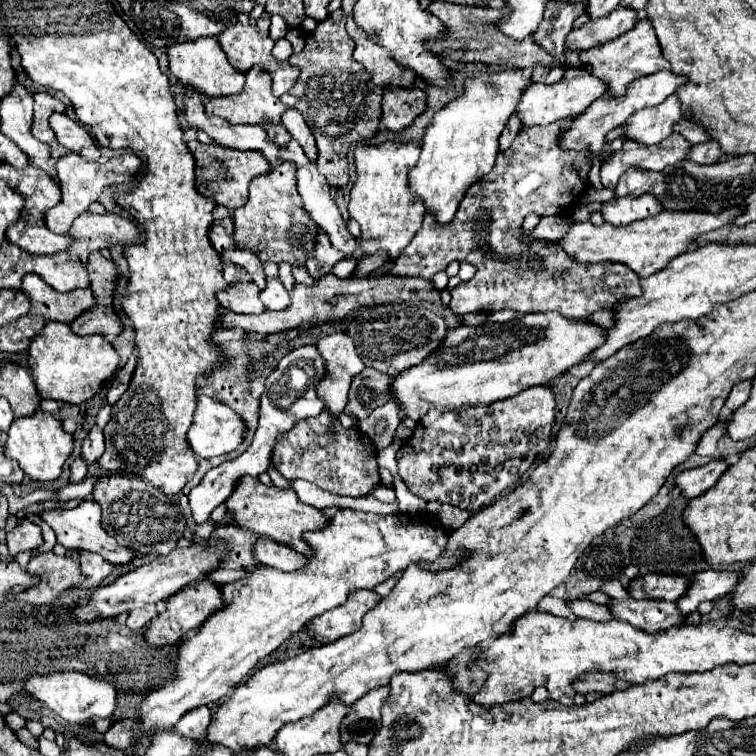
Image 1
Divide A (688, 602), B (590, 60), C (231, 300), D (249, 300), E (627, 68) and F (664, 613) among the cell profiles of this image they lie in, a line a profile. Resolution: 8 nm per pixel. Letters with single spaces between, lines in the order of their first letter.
A
B E
C D
F

